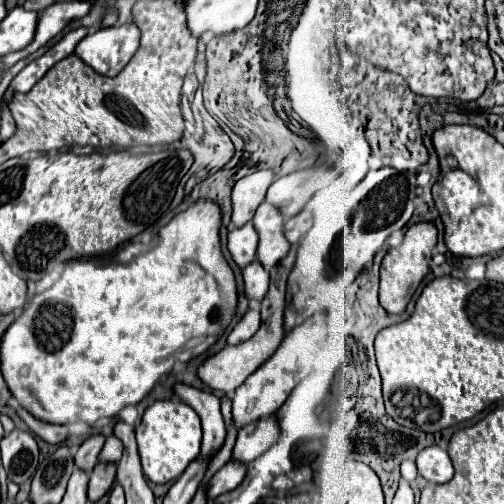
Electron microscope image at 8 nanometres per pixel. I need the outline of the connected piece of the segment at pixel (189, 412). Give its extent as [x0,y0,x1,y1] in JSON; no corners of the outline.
[135,400,201,484]

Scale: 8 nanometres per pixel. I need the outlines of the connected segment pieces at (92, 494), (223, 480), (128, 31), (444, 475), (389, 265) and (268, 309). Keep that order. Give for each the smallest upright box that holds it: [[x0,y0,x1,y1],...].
[[87,462,117,502],[207,460,247,498],[73,24,141,76],[417,446,453,484],[379,222,437,314],[199,244,297,394]]

